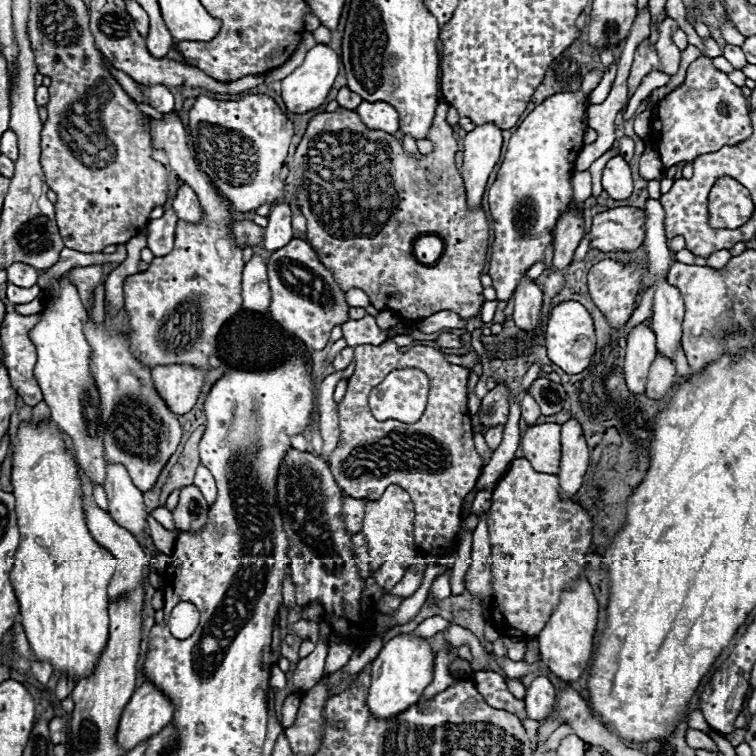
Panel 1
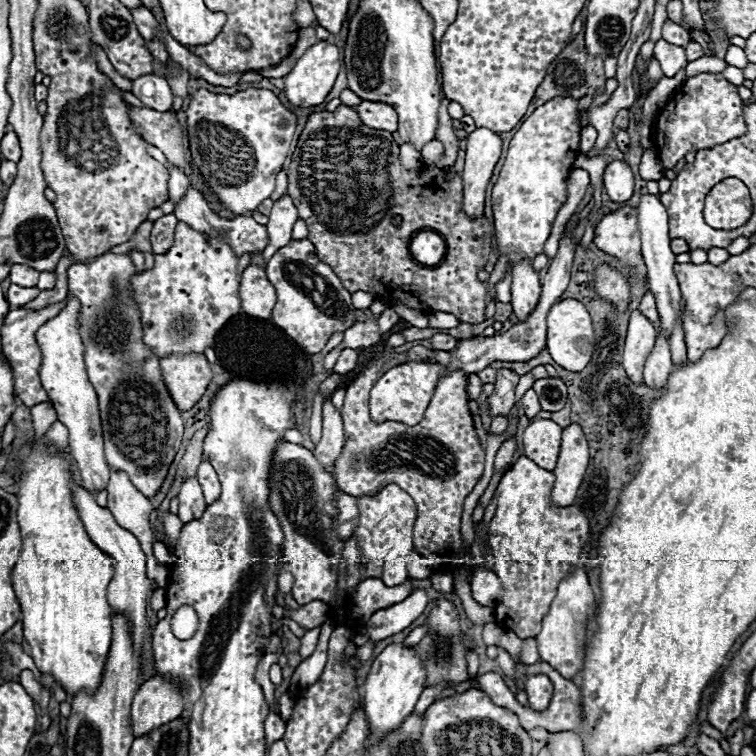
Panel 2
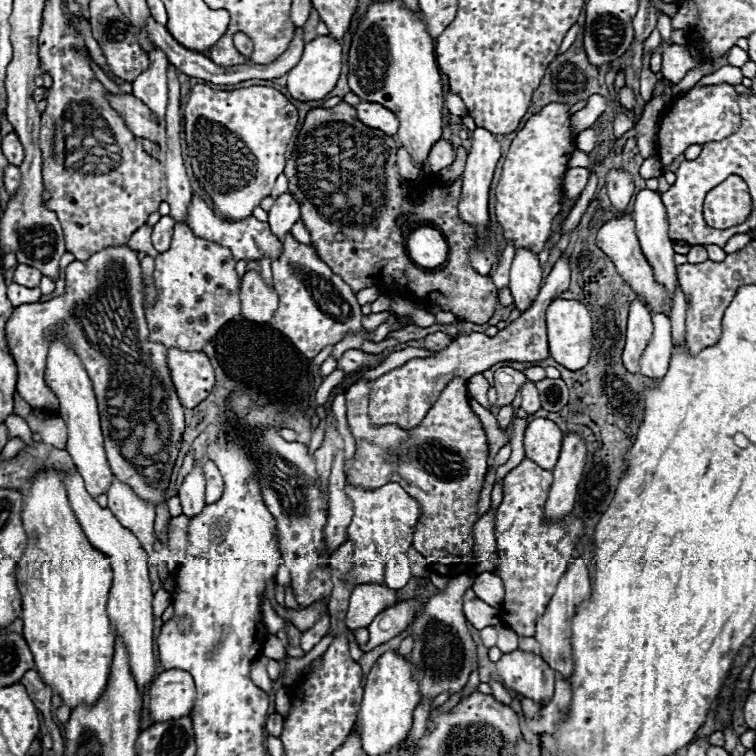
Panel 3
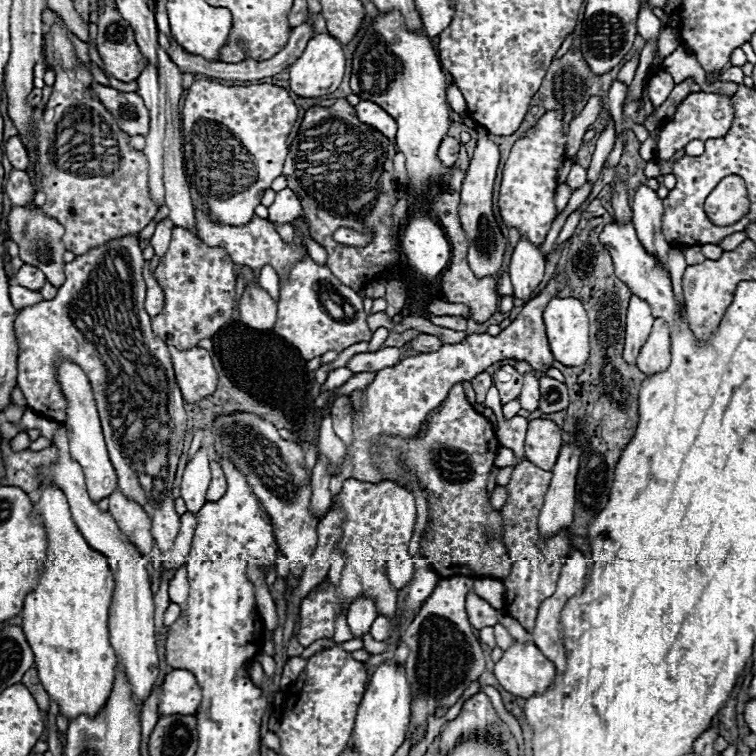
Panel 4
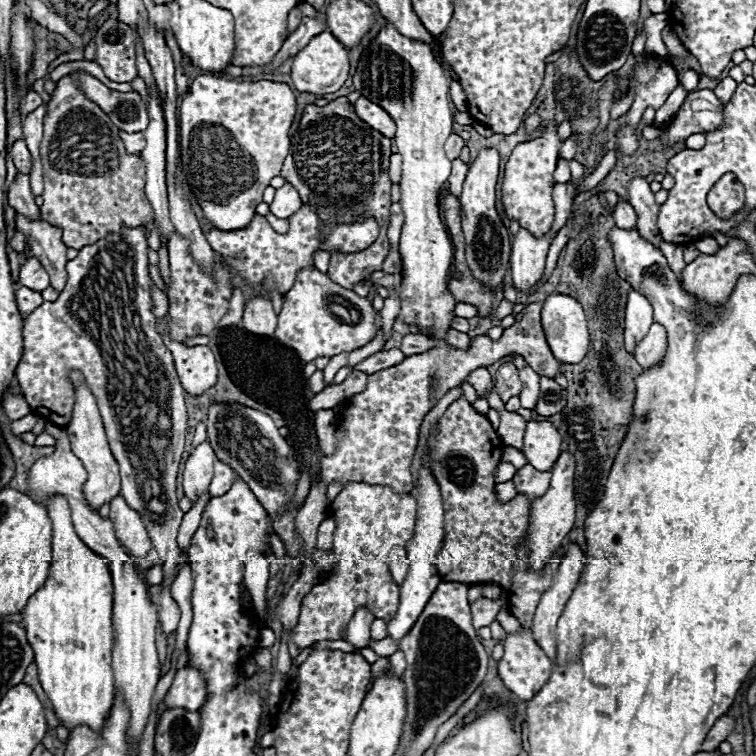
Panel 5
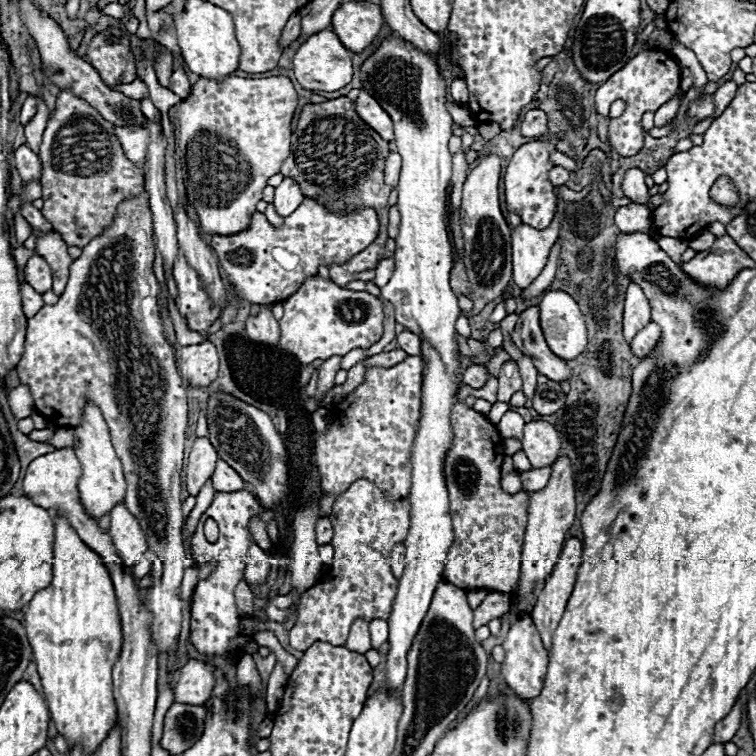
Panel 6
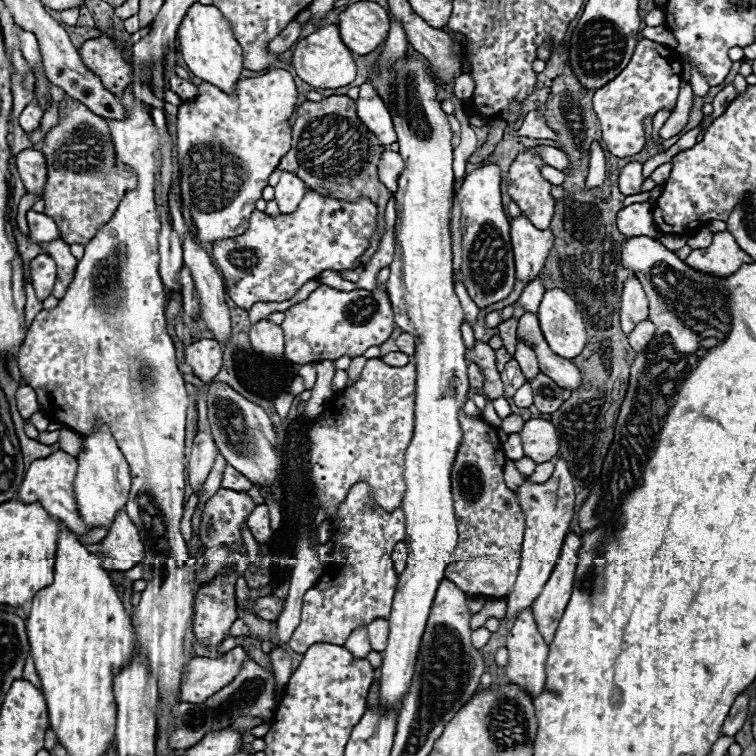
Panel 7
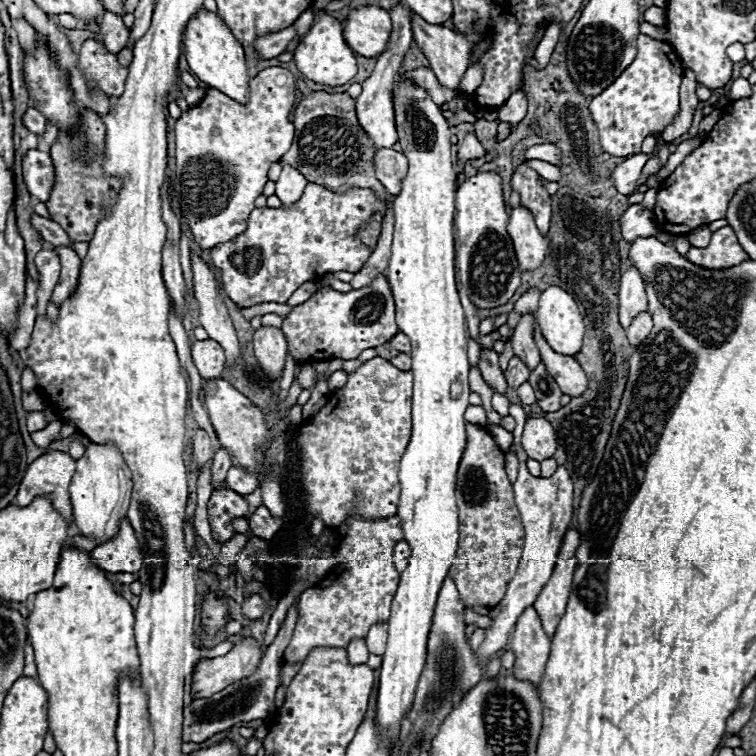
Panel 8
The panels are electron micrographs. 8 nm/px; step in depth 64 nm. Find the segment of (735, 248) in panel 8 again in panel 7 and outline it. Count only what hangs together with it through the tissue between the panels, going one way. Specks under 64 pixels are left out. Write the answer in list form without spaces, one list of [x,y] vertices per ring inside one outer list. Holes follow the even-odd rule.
[[[718,232],[714,234],[714,240],[708,248],[692,250],[692,254],[684,262],[702,274],[726,278],[732,276],[742,264],[750,264],[754,260],[738,248],[730,232]]]

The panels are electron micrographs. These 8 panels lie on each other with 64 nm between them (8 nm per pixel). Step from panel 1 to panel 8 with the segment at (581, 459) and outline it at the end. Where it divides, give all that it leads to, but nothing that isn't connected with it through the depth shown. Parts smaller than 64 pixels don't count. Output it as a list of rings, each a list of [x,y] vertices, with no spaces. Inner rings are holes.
[[[518,458],[520,460],[520,474],[518,480],[514,482],[514,494],[516,494],[516,506],[522,514],[522,522],[526,528],[526,538],[524,538],[524,552],[522,552],[522,560],[518,564],[518,572],[514,576],[514,580],[508,584],[506,596],[502,598],[500,604],[496,604],[496,608],[492,610],[492,618],[494,618],[494,626],[486,630],[486,640],[482,642],[482,646],[476,650],[480,660],[490,658],[494,652],[502,650],[504,644],[508,642],[508,636],[518,620],[518,616],[534,604],[534,600],[538,598],[540,590],[544,588],[546,580],[550,578],[558,552],[560,552],[560,544],[562,538],[570,526],[572,520],[572,480],[570,474],[566,472],[564,466],[558,466],[556,472],[550,478],[534,478],[530,476],[530,472],[526,472],[526,458]]]

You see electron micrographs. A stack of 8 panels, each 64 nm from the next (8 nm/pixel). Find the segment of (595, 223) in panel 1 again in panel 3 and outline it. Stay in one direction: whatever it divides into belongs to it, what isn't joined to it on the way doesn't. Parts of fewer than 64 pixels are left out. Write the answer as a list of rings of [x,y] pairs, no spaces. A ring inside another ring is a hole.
[[[624,214],[624,216],[618,216],[618,218],[612,218],[612,220],[604,222],[602,228],[598,230],[596,244],[598,244],[598,248],[602,248],[602,252],[606,252],[612,258],[612,262],[618,268],[618,274],[634,288],[634,292],[638,296],[642,296],[646,302],[650,302],[650,306],[656,312],[664,312],[664,314],[668,312],[668,306],[666,306],[666,300],[668,300],[666,298],[666,290],[660,284],[654,284],[652,268],[646,262],[646,258],[642,256],[642,250],[640,250],[636,232],[634,232],[634,218],[632,218],[632,214]]]

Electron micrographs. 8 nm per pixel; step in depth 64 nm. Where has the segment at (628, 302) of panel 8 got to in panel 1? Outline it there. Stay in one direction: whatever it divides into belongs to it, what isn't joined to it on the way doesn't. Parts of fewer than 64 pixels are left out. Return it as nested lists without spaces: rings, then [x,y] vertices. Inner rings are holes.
[[[636,326],[628,338],[626,358],[624,358],[624,374],[626,386],[632,394],[646,392],[648,370],[656,358],[656,338],[648,326]]]

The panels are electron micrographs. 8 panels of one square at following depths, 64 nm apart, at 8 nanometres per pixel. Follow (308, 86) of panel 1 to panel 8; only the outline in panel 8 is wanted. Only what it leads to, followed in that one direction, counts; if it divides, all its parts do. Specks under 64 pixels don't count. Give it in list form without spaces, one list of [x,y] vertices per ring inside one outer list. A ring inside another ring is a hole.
[[[314,12],[314,14],[316,14],[316,24],[294,50],[294,62],[308,80],[314,80],[316,84],[324,84],[324,86],[342,86],[356,76],[358,68],[356,68],[354,52],[344,42],[342,24],[336,18],[328,16],[326,12]]]

